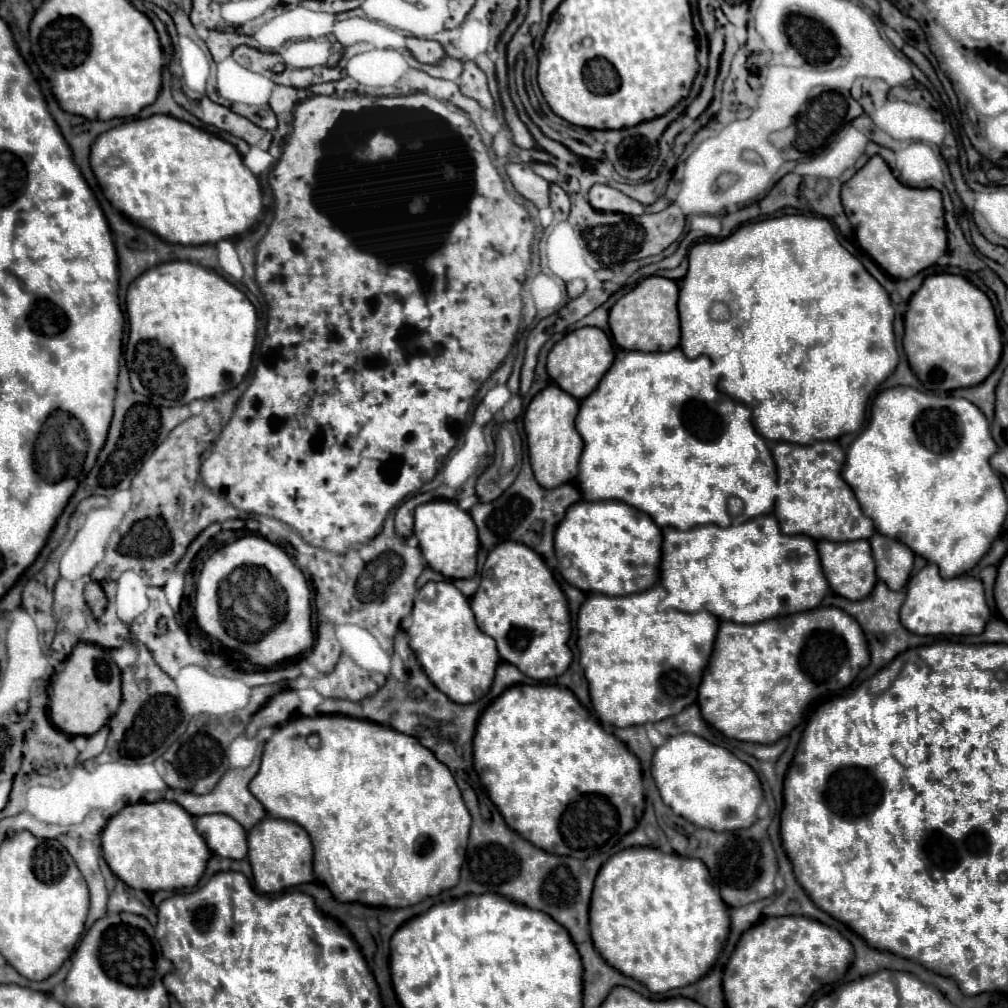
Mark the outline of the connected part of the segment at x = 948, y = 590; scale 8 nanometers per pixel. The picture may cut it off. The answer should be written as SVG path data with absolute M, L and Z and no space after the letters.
M926 564L918 574L914 574L908 582L906 600L900 610L902 624L920 636L936 636L936 634L982 634L984 626L990 618L990 608L984 598L984 586L980 580L970 576L958 578L942 578L938 574L938 566Z

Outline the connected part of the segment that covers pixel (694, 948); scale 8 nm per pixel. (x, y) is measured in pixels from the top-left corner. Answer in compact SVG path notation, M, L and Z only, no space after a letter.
M626 848L616 852L600 868L592 902L590 902L590 934L600 956L618 972L646 984L650 992L668 992L700 980L714 964L730 932L728 906L712 884L710 872L698 858L684 858L676 852L664 854L658 848Z

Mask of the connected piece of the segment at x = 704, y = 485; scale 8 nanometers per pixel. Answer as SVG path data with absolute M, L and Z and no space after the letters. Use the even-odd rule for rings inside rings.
M674 348L670 352L620 351L616 354L612 368L604 374L602 382L598 384L598 388L588 398L584 398L580 402L580 412L576 416L576 428L578 428L580 436L584 438L584 452L580 458L578 486L580 486L582 496L586 500L620 500L620 502L626 502L626 504L650 514L658 526L674 526L678 530L690 530L700 524L716 524L716 526L742 524L750 518L756 518L760 514L768 514L774 510L776 466L774 466L772 452L770 452L766 440L754 430L748 408L718 392L716 380L712 376L712 362L708 356L698 356L698 358L690 360L684 356L684 352L680 348ZM732 496L740 498L744 504L744 510L738 516L732 516L728 510L728 500Z

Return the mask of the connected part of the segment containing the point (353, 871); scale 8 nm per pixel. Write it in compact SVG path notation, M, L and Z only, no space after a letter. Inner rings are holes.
M322 714L316 718L298 716L298 718L290 720L288 724L284 724L266 742L264 754L262 754L262 766L260 766L260 772L256 774L256 778L250 782L250 792L264 804L264 808L270 816L296 822L310 834L312 844L314 844L314 874L320 882L324 882L330 888L334 898L340 902L360 902L360 904L368 904L368 906L404 908L404 906L414 906L414 904L422 902L424 898L436 896L442 890L448 890L458 884L460 866L466 859L468 830L470 830L472 818L470 818L470 812L460 796L460 790L458 790L450 770L442 762L438 762L436 756L428 748L424 748L414 736L406 736L406 734L400 734L400 732L388 728L388 726L374 724L368 720L350 718L350 716L338 716L338 714L328 714L328 716ZM310 734L318 734L318 738L320 738L318 748L308 746L306 738Z

